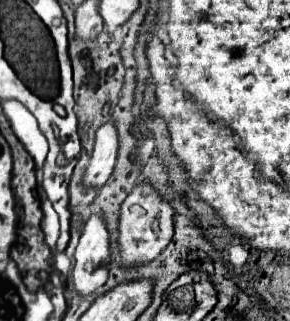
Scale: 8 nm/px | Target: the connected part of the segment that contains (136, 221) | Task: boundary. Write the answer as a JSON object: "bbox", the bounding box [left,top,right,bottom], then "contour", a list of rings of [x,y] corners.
{"bbox":[118,184,174,268],"contour":[[[138,184],[120,208],[118,222],[118,248],[122,258],[122,268],[138,268],[146,262],[152,262],[168,246],[174,234],[174,210],[160,198],[150,184]]]}

